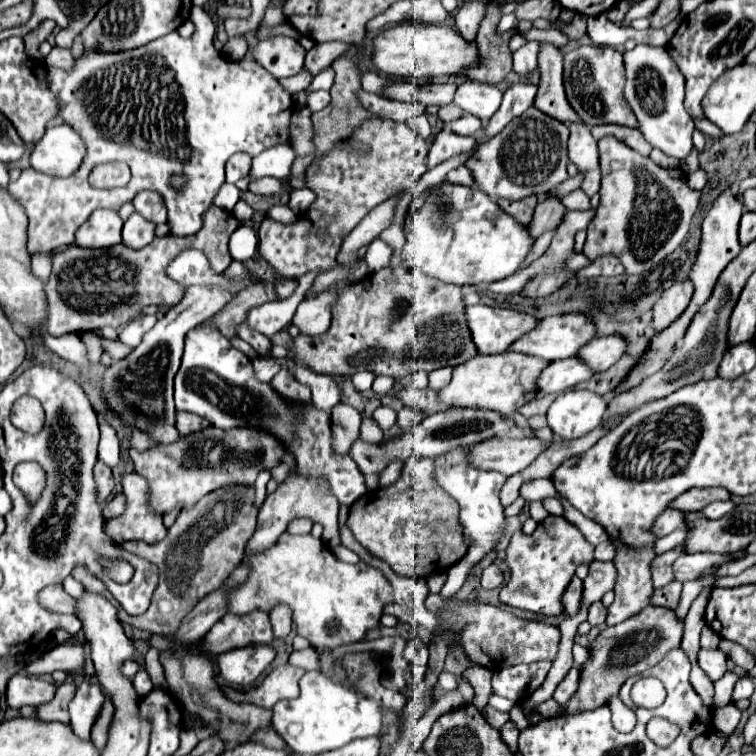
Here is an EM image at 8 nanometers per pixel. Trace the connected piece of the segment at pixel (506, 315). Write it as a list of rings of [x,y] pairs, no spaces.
[[[484,304],[466,308],[472,340],[480,354],[500,354],[510,350],[516,338],[534,330],[536,318],[508,308],[492,308]]]

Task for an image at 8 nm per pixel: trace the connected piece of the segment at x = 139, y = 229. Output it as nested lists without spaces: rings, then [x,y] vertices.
[[[132,214],[122,228],[122,242],[130,248],[144,248],[146,244],[150,244],[154,240],[154,230],[156,226],[152,226],[152,222],[148,222],[142,214]]]

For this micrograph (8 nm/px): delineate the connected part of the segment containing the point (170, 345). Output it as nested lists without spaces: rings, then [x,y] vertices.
[[[188,286],[184,298],[180,304],[172,306],[170,312],[166,312],[156,326],[144,334],[144,340],[138,348],[132,350],[130,356],[126,356],[120,362],[114,362],[106,374],[104,374],[104,384],[102,384],[102,396],[106,400],[106,404],[120,414],[120,418],[124,422],[128,422],[132,428],[140,428],[144,432],[148,432],[152,436],[154,442],[176,442],[178,440],[178,430],[174,426],[174,376],[180,368],[180,360],[182,360],[182,352],[184,352],[184,338],[186,332],[192,330],[194,326],[198,326],[200,322],[208,320],[210,316],[214,316],[220,308],[224,308],[230,300],[234,300],[238,296],[238,292],[226,290],[224,286]]]

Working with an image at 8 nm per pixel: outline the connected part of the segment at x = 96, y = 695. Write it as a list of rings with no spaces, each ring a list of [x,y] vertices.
[[[84,680],[70,700],[70,724],[80,738],[90,738],[90,728],[102,708],[104,692],[98,684]]]

